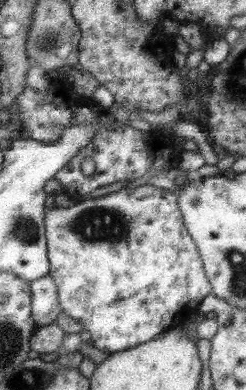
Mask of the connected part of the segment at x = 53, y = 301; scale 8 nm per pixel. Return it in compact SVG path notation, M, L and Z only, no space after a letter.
M48 275L38 281L32 282L33 287L33 316L41 326L52 325L54 319L62 313L58 305L59 289L55 279Z

